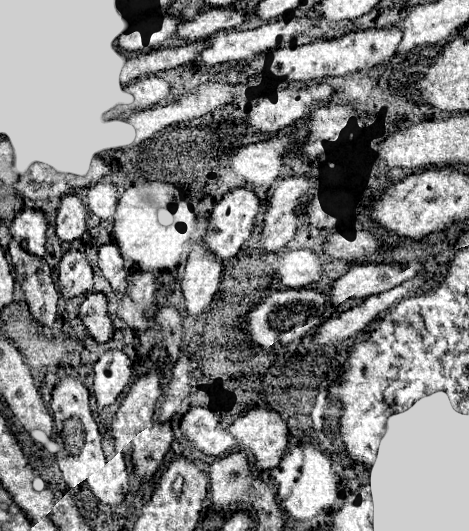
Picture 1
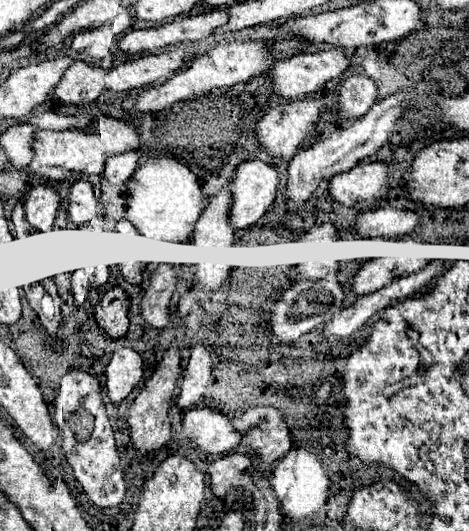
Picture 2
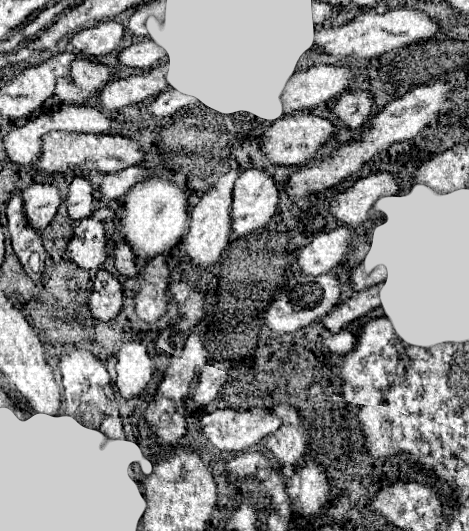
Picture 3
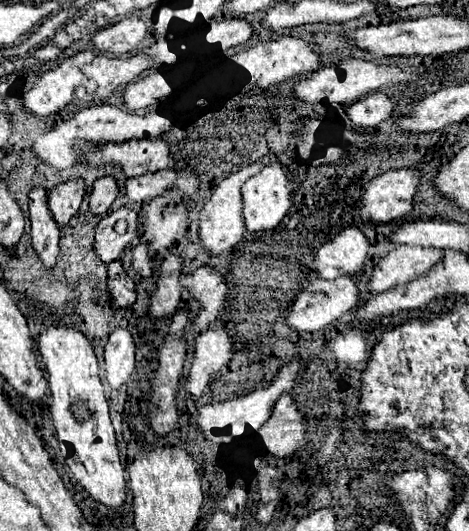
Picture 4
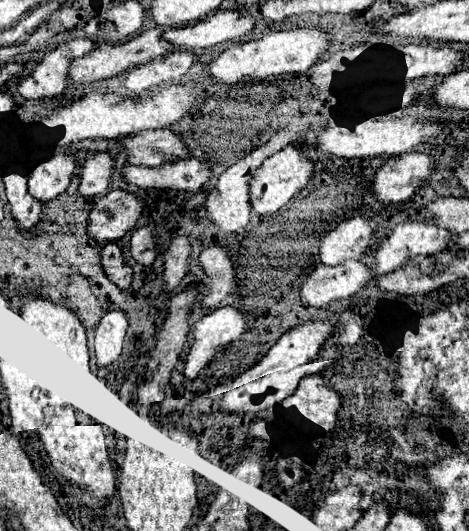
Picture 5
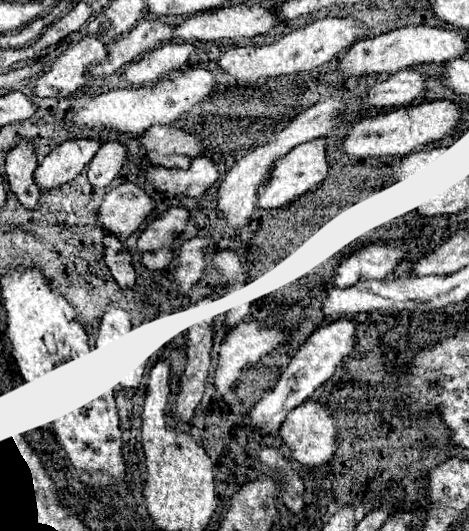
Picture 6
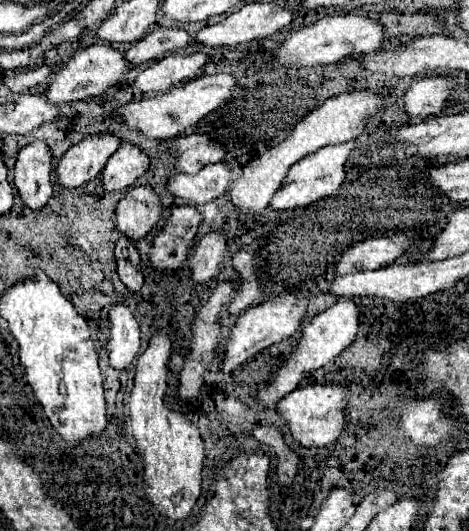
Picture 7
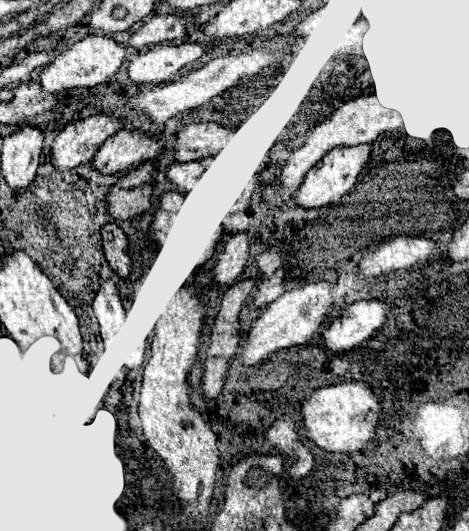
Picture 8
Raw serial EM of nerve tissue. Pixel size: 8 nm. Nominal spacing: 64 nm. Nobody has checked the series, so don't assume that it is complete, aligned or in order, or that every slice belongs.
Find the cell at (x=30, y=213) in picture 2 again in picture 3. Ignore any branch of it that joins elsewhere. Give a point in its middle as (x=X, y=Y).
(x=41, y=202)

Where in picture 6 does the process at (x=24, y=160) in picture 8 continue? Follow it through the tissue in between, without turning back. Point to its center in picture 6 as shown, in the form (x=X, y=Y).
(x=21, y=163)

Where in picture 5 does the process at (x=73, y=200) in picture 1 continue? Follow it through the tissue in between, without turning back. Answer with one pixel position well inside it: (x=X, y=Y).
(x=95, y=175)

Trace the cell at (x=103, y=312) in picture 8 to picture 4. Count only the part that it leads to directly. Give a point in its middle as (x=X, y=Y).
(x=120, y=352)

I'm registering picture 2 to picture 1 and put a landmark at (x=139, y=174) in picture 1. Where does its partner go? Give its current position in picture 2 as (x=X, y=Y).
(x=147, y=149)

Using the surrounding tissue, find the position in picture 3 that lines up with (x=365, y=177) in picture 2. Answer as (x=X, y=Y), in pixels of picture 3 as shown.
(x=354, y=193)

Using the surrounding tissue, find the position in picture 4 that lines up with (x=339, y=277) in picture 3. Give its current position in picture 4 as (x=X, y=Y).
(x=346, y=283)

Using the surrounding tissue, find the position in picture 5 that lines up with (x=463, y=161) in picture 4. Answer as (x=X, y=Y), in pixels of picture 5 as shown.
(x=461, y=148)

